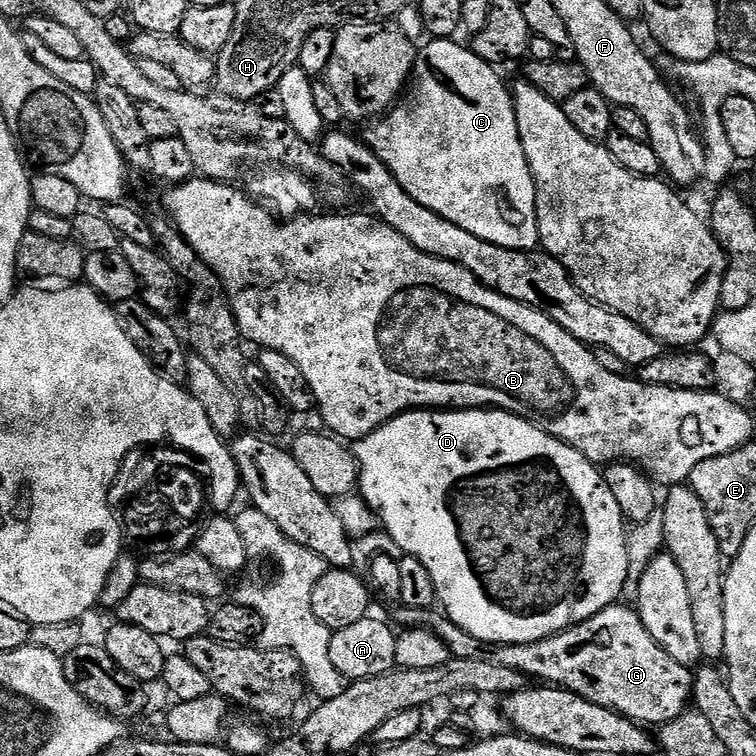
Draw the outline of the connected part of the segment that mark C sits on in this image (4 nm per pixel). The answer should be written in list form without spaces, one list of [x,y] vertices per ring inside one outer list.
[[[432,38],[429,44],[422,48],[422,58],[417,59],[414,69],[414,83],[407,93],[403,102],[397,103],[387,114],[379,117],[371,125],[368,133],[363,133],[364,143],[386,162],[390,174],[398,178],[402,190],[414,198],[414,202],[422,202],[426,210],[434,210],[446,222],[454,222],[454,226],[462,226],[462,230],[470,230],[477,238],[482,238],[486,242],[494,242],[494,246],[503,248],[513,248],[523,252],[535,249],[540,244],[540,231],[538,230],[538,214],[536,213],[536,183],[530,174],[530,166],[526,162],[526,154],[522,150],[522,138],[518,134],[518,118],[516,117],[516,102],[512,98],[509,85],[504,85],[504,80],[499,76],[497,69],[493,65],[482,62],[478,54],[474,54],[471,47],[455,44],[457,41],[452,38]]]

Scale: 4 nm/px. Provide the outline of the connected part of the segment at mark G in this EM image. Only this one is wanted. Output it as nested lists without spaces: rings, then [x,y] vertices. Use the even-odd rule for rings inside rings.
[[[617,602],[611,608],[599,612],[594,618],[533,644],[495,644],[486,642],[482,638],[474,638],[474,634],[466,634],[466,630],[458,627],[440,610],[414,610],[400,606],[397,607],[395,623],[397,625],[400,623],[401,629],[430,629],[434,634],[438,634],[438,638],[442,638],[442,642],[446,642],[446,646],[455,658],[470,658],[518,670],[523,672],[525,677],[532,679],[533,676],[536,679],[533,681],[565,688],[568,692],[578,694],[598,706],[619,712],[620,715],[635,720],[641,726],[668,724],[689,707],[692,700],[693,673],[686,666],[682,666],[682,662],[674,662],[674,658],[670,658],[670,654],[666,654],[666,650],[662,650],[662,646],[654,642],[650,630],[646,630],[635,607],[623,608],[622,605],[623,603]]]

